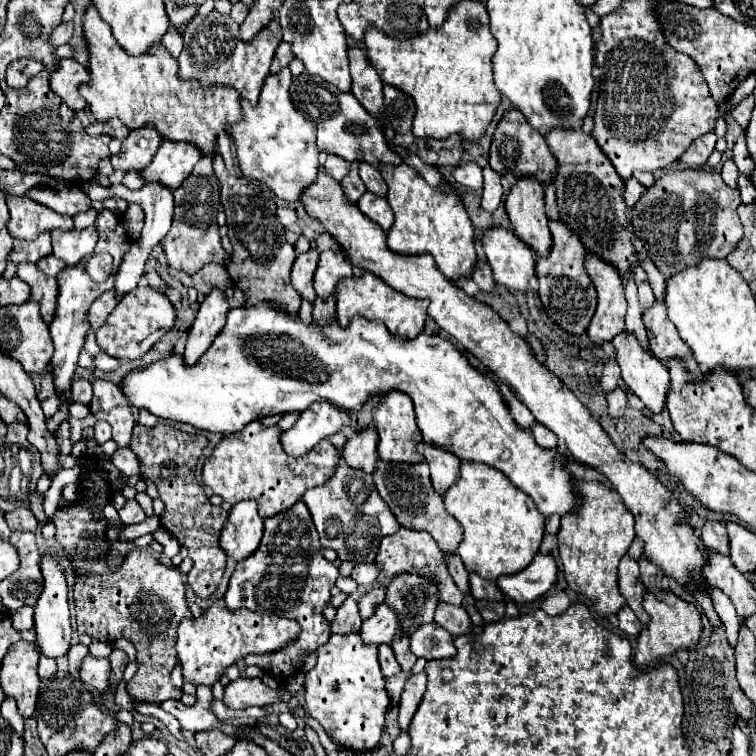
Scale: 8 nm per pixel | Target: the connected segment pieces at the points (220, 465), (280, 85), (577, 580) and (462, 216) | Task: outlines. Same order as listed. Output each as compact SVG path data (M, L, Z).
M251 421L239 433L223 437L203 465L203 483L231 505L243 499L255 499L263 519L289 509L307 489L327 483L337 465L339 451L327 439L323 439L309 453L293 459L285 453L281 435L283 431L279 427L265 427L261 421Z
M283 67L279 73L269 73L257 105L253 107L247 99L241 99L243 119L229 125L229 135L237 145L241 173L249 179L263 181L277 197L285 201L297 201L301 191L317 177L319 167L319 149L315 145L313 123L295 109L289 97L291 81L293 77L289 67Z
M573 479L573 489L581 503L561 517L561 529L557 533L563 573L569 587L575 593L585 595L597 613L607 617L625 605L625 599L619 593L617 565L635 537L635 519L617 493L599 481Z
M381 163L379 171L389 187L387 201L395 213L395 223L387 233L387 245L395 253L419 255L431 253L441 273L449 279L467 277L473 273L477 261L475 255L475 227L465 211L463 201L455 191L441 191L439 187L427 185L427 181L409 165Z

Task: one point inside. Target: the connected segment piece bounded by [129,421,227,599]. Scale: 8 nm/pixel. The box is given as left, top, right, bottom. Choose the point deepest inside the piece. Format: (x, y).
(168, 456)

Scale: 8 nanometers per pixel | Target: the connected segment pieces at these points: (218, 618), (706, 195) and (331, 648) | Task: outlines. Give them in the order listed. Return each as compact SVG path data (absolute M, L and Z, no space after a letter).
M215 599L201 617L183 619L177 629L177 657L183 663L183 677L195 685L211 685L219 679L225 667L237 663L247 655L269 655L295 643L301 625L283 617L269 617L267 613L253 613L249 609L227 609L223 599Z
M665 169L643 197L631 207L633 233L641 239L649 259L663 277L671 277L685 265L697 265L705 257L725 259L743 237L737 215L739 191L731 189L719 171L705 169Z
M359 633L331 635L317 651L317 665L305 675L305 701L309 715L323 725L337 745L351 751L371 751L379 743L385 727L389 695L377 661L377 649L379 645L363 643Z

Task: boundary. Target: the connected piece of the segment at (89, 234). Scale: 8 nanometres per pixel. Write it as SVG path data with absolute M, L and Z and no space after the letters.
M95 225L87 229L71 229L61 231L53 229L53 255L63 259L67 265L77 265L85 257L89 257L97 245L97 229Z

